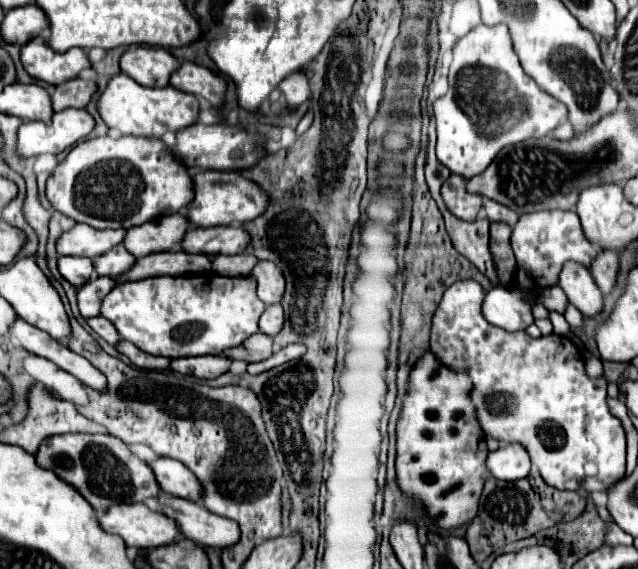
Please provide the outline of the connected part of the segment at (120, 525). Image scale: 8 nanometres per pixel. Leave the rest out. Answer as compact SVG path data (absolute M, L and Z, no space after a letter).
M144 503L112 505L98 517L98 523L106 533L120 535L128 547L138 549L166 545L180 535L170 517L148 509Z

